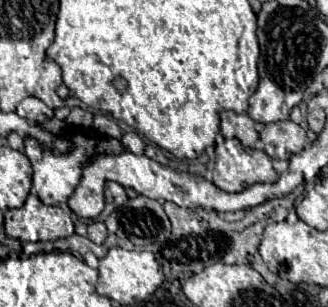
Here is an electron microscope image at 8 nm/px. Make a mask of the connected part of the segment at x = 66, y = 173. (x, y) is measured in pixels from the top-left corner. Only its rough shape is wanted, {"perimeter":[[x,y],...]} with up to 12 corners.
{"perimeter":[[75,134],[67,154],[31,136],[25,156],[43,204],[61,206],[97,154],[121,154],[115,138]]}

